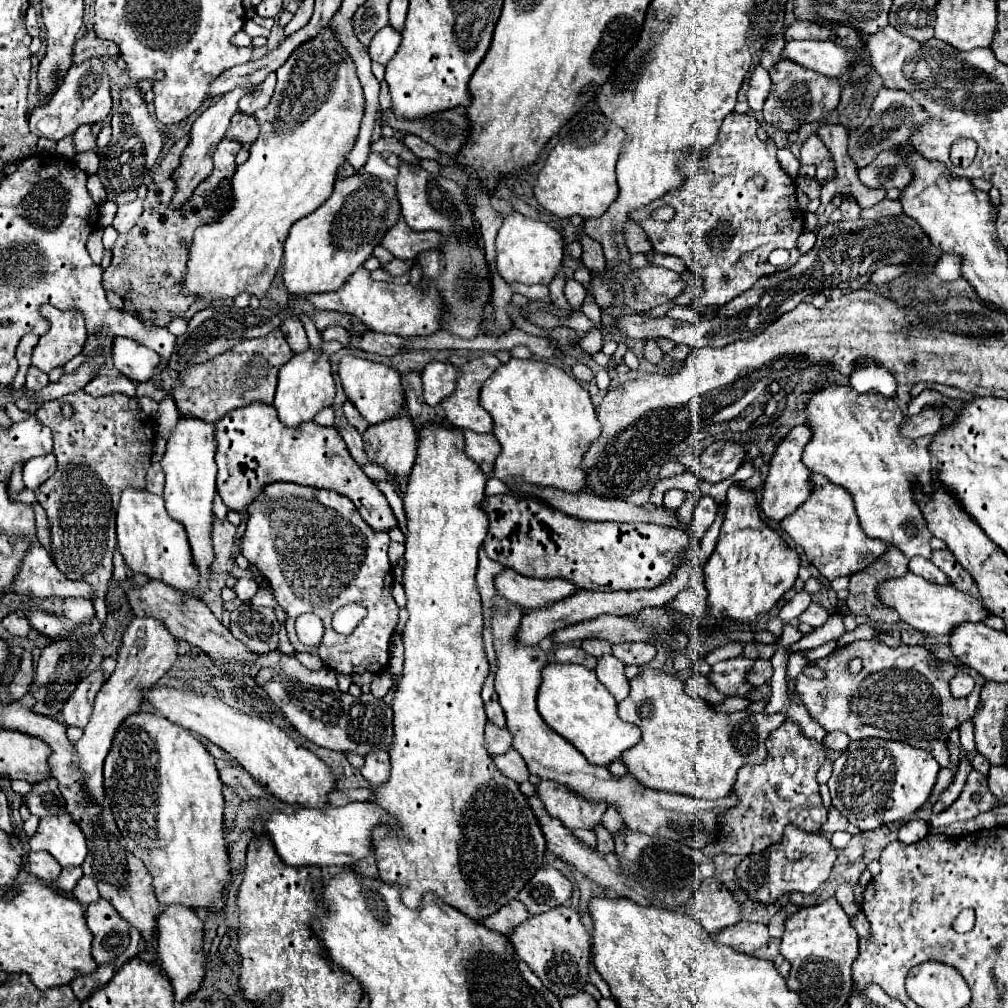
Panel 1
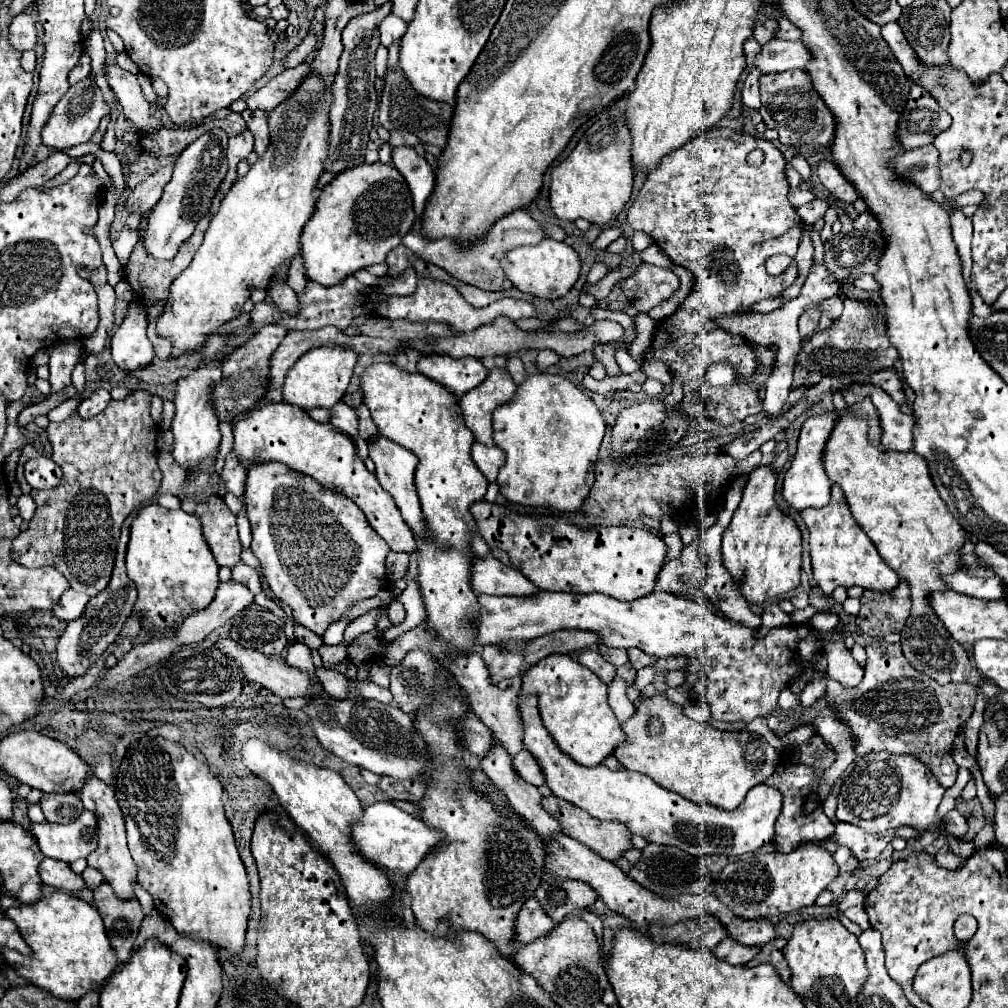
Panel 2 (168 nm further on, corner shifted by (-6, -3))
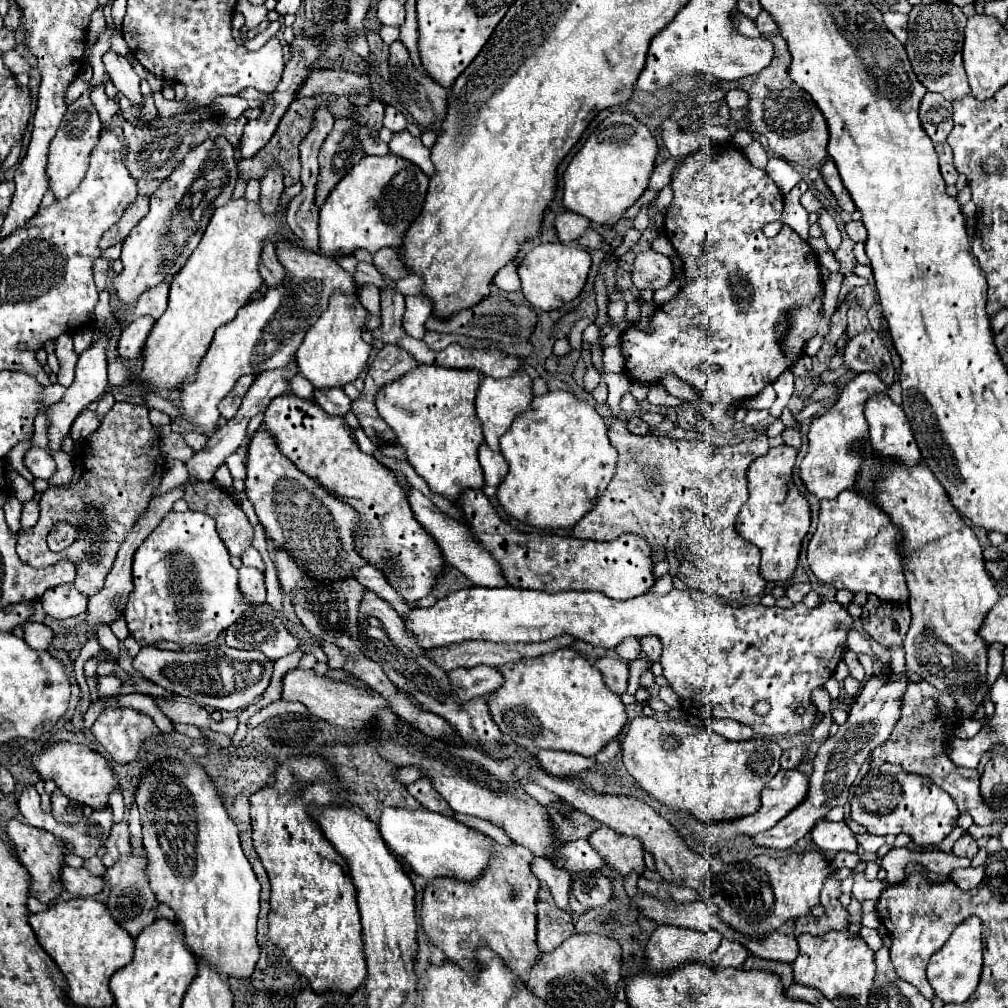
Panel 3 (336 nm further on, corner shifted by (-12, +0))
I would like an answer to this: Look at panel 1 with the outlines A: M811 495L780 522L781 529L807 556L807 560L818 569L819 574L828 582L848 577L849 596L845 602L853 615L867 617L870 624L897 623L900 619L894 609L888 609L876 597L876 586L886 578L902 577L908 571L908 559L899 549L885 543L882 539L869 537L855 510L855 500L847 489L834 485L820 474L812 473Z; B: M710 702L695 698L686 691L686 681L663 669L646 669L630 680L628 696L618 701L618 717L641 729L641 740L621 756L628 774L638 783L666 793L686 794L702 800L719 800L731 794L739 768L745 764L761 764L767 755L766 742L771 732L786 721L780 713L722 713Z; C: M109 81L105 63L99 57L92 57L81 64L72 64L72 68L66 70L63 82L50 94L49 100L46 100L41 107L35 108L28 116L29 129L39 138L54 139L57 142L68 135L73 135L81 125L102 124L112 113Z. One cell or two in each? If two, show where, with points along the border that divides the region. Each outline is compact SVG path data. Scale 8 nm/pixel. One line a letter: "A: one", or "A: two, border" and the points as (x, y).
A: two, border (887, 544), (881, 556), (865, 565), (850, 578)
B: one
C: one

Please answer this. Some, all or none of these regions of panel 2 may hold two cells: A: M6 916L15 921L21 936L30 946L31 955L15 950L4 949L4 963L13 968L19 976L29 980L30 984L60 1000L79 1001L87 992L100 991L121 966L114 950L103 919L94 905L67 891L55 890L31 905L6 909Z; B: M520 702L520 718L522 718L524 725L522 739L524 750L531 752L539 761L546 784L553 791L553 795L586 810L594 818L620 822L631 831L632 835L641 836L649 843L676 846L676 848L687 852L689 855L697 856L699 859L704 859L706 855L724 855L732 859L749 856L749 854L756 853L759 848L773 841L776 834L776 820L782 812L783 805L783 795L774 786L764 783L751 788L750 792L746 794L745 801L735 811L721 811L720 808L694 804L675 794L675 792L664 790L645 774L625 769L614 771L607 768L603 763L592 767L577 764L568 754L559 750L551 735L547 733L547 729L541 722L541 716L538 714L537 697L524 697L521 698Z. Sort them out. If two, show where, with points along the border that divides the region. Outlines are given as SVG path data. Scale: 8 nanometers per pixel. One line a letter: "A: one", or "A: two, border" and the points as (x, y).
A: one
B: one

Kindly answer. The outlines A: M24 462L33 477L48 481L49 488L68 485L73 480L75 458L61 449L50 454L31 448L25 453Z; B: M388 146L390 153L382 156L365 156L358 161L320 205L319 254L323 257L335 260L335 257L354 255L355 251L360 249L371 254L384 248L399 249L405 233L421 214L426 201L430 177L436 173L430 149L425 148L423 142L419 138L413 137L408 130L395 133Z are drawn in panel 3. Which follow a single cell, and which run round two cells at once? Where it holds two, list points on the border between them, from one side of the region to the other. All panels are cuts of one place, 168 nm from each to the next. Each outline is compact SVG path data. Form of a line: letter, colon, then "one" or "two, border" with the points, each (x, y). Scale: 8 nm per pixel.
A: two, border (51, 454), (50, 456), (55, 463), (56, 469), (48, 481)
B: two, border (390, 153), (392, 152), (412, 162), (429, 178)

